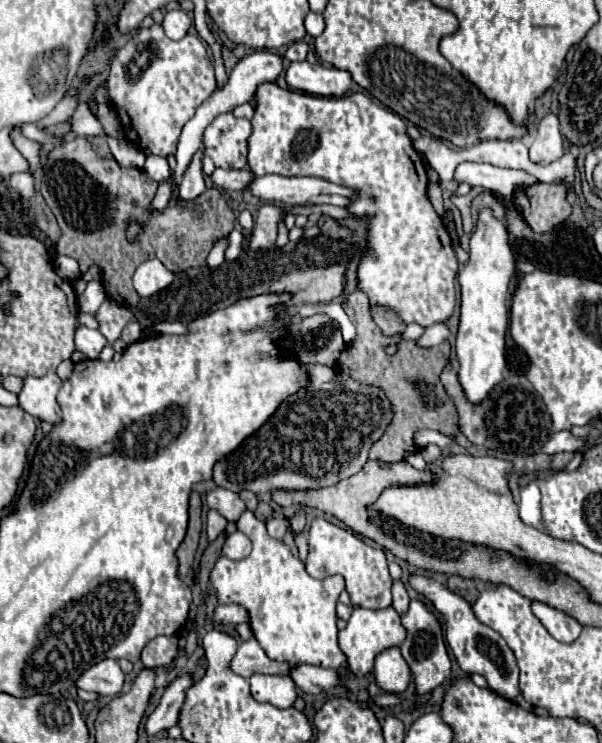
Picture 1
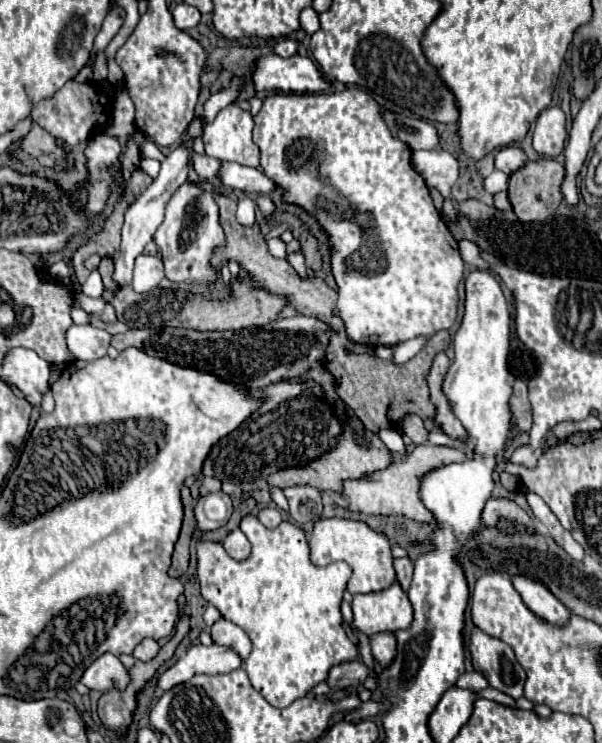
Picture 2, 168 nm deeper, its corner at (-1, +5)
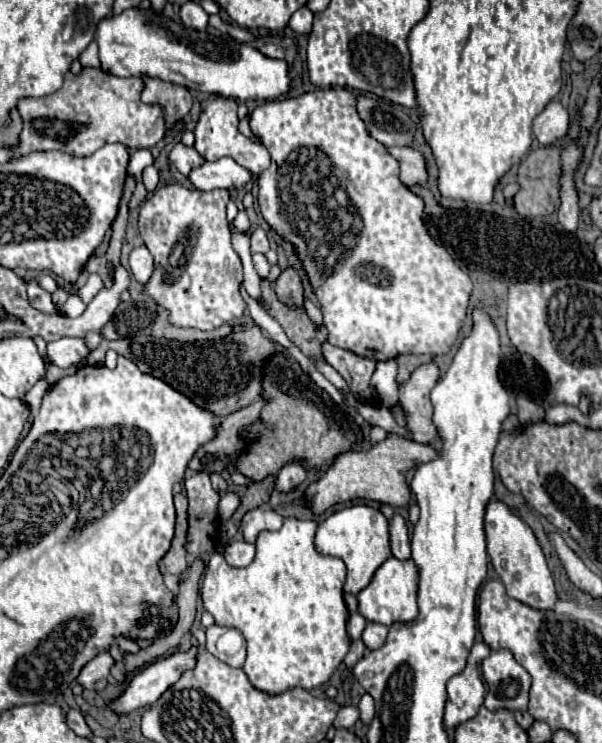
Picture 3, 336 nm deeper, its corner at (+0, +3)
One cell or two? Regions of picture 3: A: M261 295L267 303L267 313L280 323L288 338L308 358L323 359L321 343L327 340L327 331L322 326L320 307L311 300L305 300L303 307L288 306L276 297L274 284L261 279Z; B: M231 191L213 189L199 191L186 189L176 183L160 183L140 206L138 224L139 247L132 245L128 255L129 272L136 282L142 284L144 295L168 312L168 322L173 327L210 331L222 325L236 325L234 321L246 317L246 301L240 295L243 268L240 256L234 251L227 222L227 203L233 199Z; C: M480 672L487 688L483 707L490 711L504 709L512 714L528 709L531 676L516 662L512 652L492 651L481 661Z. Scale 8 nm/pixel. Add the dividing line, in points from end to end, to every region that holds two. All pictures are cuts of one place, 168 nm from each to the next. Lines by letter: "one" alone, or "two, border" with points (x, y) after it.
A: two, border (304, 307), (307, 317), (317, 327), (321, 325)
B: two, border (140, 243), (147, 248), (154, 263), (151, 275), (143, 286)
C: one

